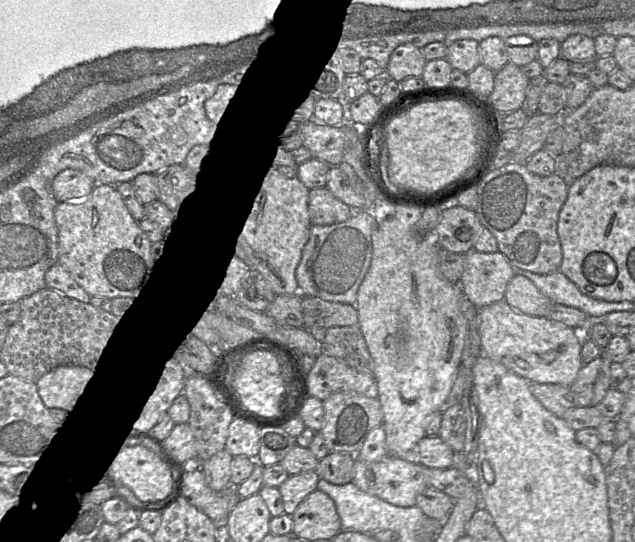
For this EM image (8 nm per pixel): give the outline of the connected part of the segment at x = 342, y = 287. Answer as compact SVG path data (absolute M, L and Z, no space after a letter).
M357 210L346 221L331 225L311 225L301 260L296 269L299 293L326 301L351 304L356 307L357 292L372 260L372 232L377 225L376 212Z

